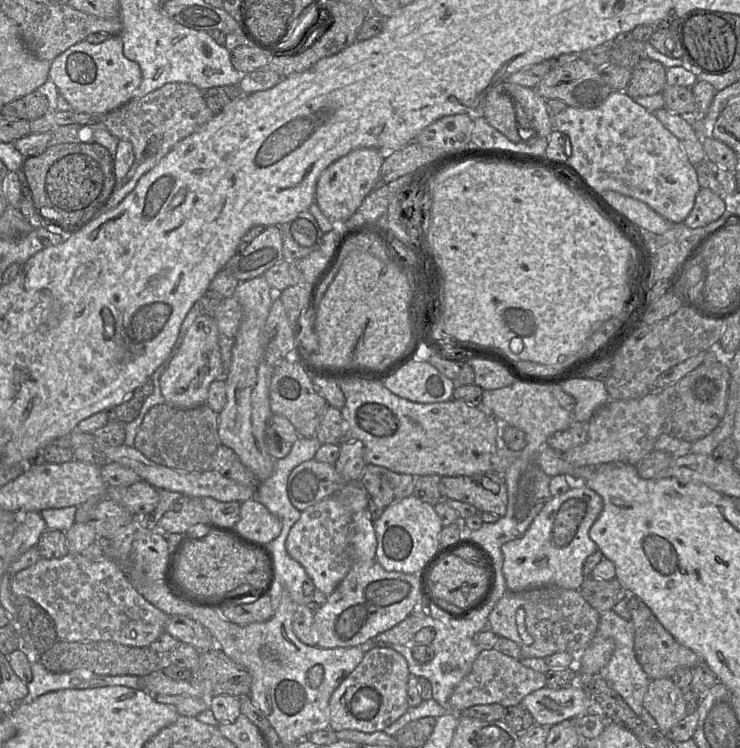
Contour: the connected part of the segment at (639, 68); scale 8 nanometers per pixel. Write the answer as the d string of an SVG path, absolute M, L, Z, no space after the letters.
M642 59L633 69L625 93L630 97L661 93L666 84L666 67L653 59Z

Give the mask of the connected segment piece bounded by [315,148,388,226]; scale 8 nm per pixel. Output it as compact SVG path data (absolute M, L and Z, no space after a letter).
M358 148L323 171L317 181L315 202L327 218L342 226L357 211L367 195L379 184L386 153L375 148Z

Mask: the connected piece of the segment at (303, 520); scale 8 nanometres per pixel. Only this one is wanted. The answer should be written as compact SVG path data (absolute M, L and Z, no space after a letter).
M330 496L301 512L285 545L289 556L303 566L315 587L329 596L355 561L376 560L377 538L367 509L353 511Z

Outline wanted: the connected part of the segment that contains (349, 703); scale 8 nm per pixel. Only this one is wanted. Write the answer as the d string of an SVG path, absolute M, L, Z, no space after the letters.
M375 647L364 653L362 661L336 688L329 701L329 728L335 732L357 730L384 731L409 708L407 684L410 676L405 658L389 648Z

